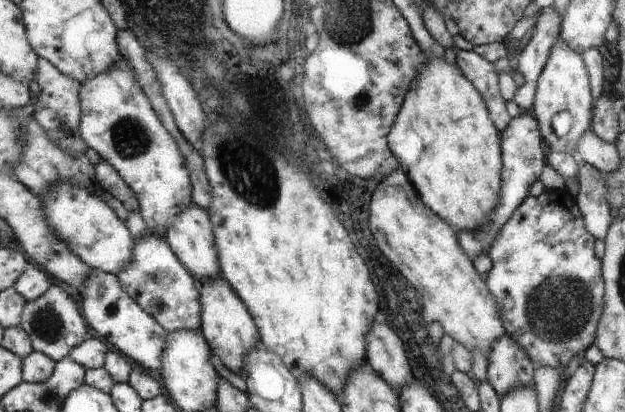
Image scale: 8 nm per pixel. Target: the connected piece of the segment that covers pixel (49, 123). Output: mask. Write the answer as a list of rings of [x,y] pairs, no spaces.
[[[44,57],[40,58],[40,73],[38,85],[43,94],[35,103],[37,121],[48,131],[48,134],[56,139],[63,147],[73,151],[76,155],[85,153],[88,143],[82,138],[82,84],[78,79],[65,75],[56,65],[53,65]]]

